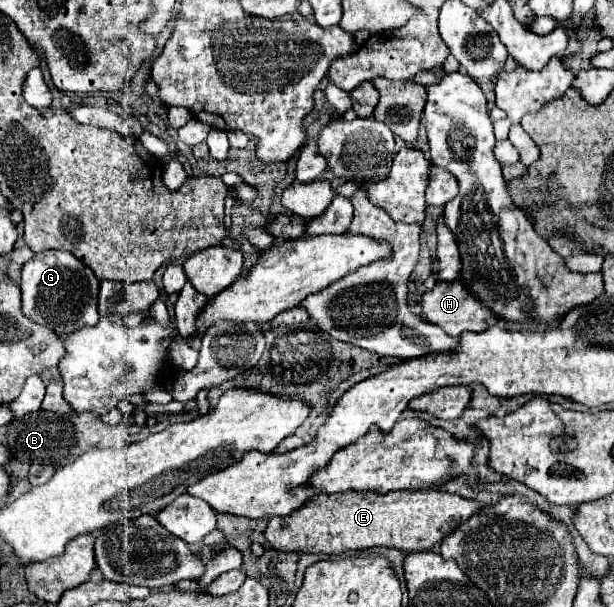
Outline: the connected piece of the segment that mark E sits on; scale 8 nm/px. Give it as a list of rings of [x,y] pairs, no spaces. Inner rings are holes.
[[[404,490],[388,492],[384,496],[360,496],[360,492],[342,492],[342,494],[318,494],[310,498],[290,516],[272,516],[266,528],[266,538],[272,548],[280,552],[316,552],[316,554],[342,554],[346,550],[360,550],[370,546],[390,546],[404,552],[434,550],[450,532],[458,528],[460,522],[466,522],[470,516],[482,512],[484,504],[476,500],[466,500],[462,496],[442,492],[442,490]]]

